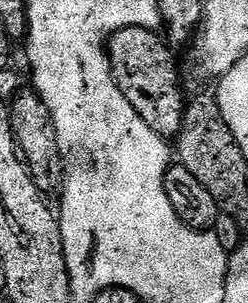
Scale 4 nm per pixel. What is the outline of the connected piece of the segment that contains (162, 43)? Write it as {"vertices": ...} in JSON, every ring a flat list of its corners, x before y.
{"vertices":[[132,26,126,30,121,30,118,34,113,35,107,43,109,51,109,63,113,66,113,78,119,84,119,92,127,96,131,108,143,116,143,121,147,123,147,128,155,132,166,140,176,139,180,134,183,124,185,123,185,112,187,101,185,102,185,90,181,87,181,70,177,67,177,58,174,47,170,46,164,37,160,38,160,33]]}

